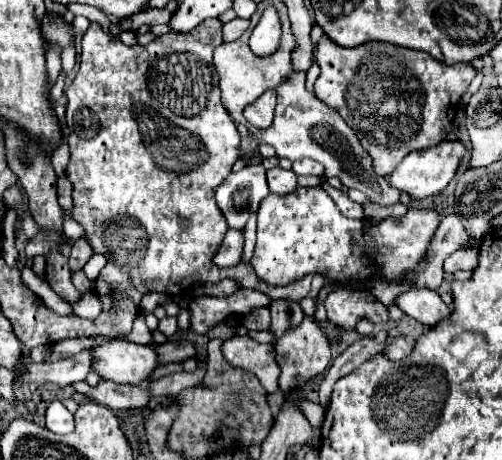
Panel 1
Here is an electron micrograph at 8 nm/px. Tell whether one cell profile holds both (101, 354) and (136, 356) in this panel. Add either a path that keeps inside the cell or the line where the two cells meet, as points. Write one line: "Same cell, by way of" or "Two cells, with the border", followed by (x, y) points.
Same cell, by way of (119, 363)

